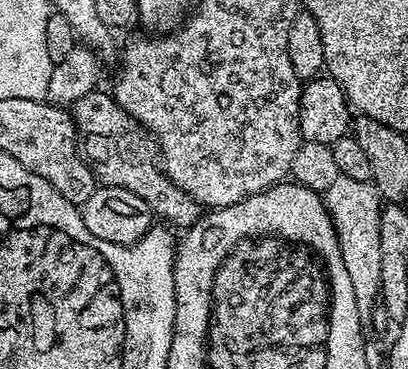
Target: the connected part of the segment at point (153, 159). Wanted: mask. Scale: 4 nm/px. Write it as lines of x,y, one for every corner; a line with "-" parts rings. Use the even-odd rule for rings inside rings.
95,90
83,94
70,105
70,113
76,124
80,154
103,187
125,188
130,190
130,194
138,194
138,198
150,206
153,217
160,219
161,216
164,219
161,221
171,222
180,230
191,228
200,219
201,205
193,196
174,186
161,168
158,148
148,129
133,116
128,116
107,91

